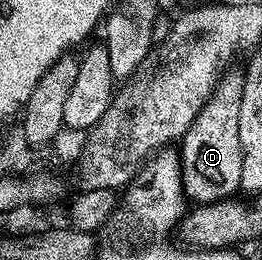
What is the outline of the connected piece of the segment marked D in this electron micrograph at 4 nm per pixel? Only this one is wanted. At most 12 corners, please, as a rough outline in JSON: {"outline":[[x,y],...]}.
{"outline":[[242,78],[221,81],[180,139],[194,204],[240,190]]}

